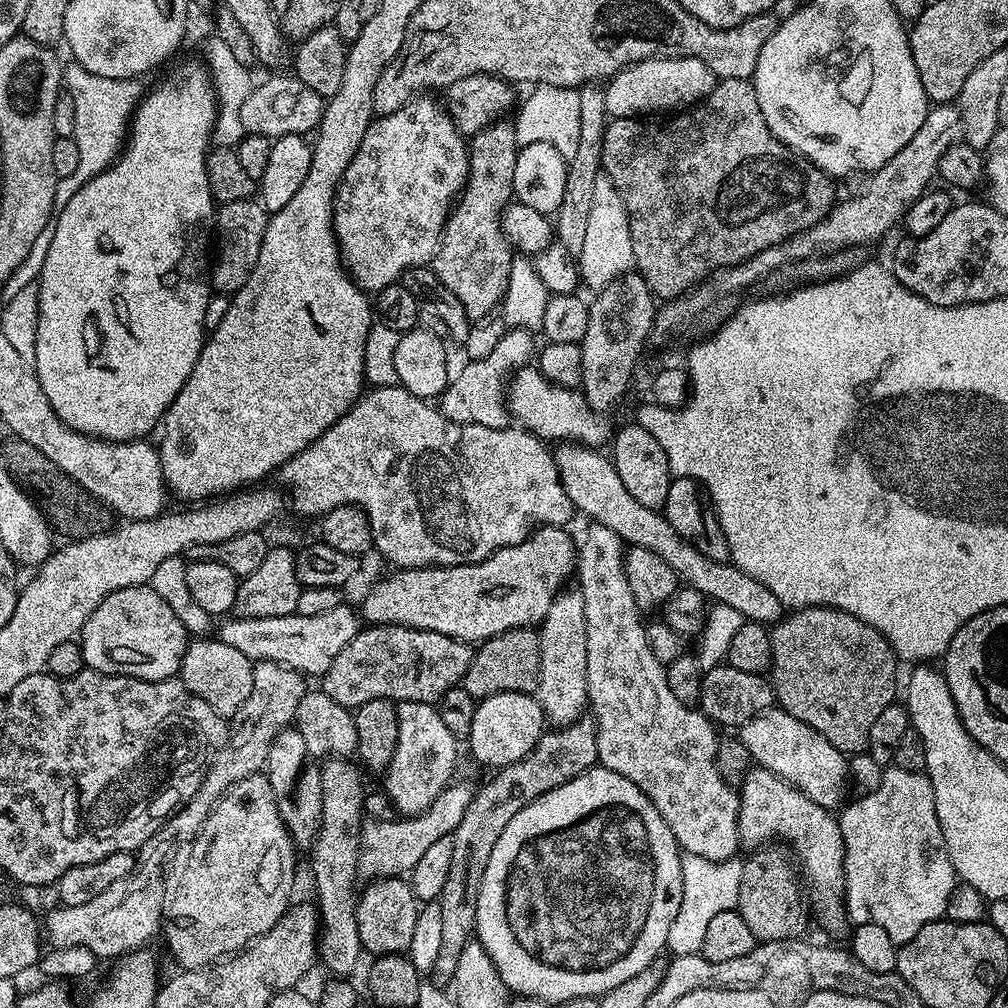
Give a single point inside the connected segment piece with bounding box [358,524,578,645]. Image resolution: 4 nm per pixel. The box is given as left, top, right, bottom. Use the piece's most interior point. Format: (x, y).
(514, 587)

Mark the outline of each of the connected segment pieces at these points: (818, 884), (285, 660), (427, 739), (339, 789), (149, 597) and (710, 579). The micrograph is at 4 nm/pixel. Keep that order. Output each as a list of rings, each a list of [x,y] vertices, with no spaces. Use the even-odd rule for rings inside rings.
[[[752,766],[744,772],[738,795],[738,834],[741,845],[745,849],[748,847],[748,850],[755,850],[769,842],[787,845],[794,853],[803,883],[810,893],[815,919],[817,916],[821,926],[828,932],[847,933],[850,921],[844,910],[844,843],[839,819],[778,774],[759,766]]]
[[[344,602],[334,606],[334,610],[326,610],[326,614],[310,614],[309,616],[293,614],[278,618],[242,618],[236,616],[228,619],[223,621],[225,624],[221,626],[220,632],[218,628],[218,639],[226,642],[226,646],[234,646],[234,650],[242,650],[242,654],[246,654],[246,658],[250,658],[253,662],[273,660],[274,663],[282,664],[285,668],[292,668],[295,672],[308,678],[311,676],[323,677],[324,672],[330,670],[330,662],[334,662],[334,658],[338,658],[338,654],[342,654],[344,647],[359,634],[362,627],[362,620],[357,609],[355,607],[347,608],[347,603]]]
[[[430,704],[403,705],[398,730],[398,750],[394,750],[394,758],[382,776],[382,792],[400,816],[419,817],[439,796],[445,795],[444,787],[453,783],[452,775],[456,772],[456,744],[458,738],[450,734],[450,730],[446,730],[439,707]]]
[[[332,758],[320,769],[322,816],[316,842],[310,849],[312,880],[316,883],[314,903],[320,918],[318,960],[336,978],[348,978],[362,957],[356,921],[358,892],[352,887],[358,881],[357,858],[360,857],[360,830],[365,813],[366,789],[360,781],[361,769],[355,763],[352,765],[352,762],[348,758]]]
[[[139,584],[107,596],[85,622],[78,643],[84,652],[85,665],[91,671],[105,672],[111,676],[133,676],[139,680],[170,680],[180,671],[189,639],[189,632],[184,629],[182,622],[178,622],[174,610],[170,610],[170,606],[166,606],[166,602],[154,594],[151,586]]]
[[[560,442],[555,445],[554,457],[558,466],[558,474],[566,494],[570,498],[573,509],[580,512],[587,519],[596,524],[614,530],[618,538],[625,545],[650,550],[650,554],[658,554],[670,570],[674,570],[677,581],[683,582],[687,587],[698,590],[709,601],[717,604],[732,606],[742,614],[745,621],[771,626],[780,619],[782,605],[778,598],[762,582],[750,578],[742,569],[731,562],[711,560],[706,558],[694,546],[690,546],[674,526],[664,516],[663,511],[642,506],[626,490],[622,478],[618,478],[618,470],[603,451],[586,448],[582,444],[569,444]]]

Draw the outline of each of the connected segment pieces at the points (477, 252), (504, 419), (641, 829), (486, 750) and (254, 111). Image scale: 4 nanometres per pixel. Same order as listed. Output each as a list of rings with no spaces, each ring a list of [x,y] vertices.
[[[508,118],[487,124],[471,137],[468,144],[468,181],[444,222],[440,245],[432,257],[430,267],[440,284],[446,286],[458,302],[462,302],[468,319],[473,322],[485,320],[499,309],[510,282],[514,248],[500,229],[500,216],[513,199],[517,151],[516,129]]]
[[[508,328],[498,346],[484,360],[468,360],[460,373],[449,379],[448,386],[439,397],[438,407],[442,415],[459,424],[473,424],[487,428],[506,428],[510,413],[506,403],[506,389],[510,377],[517,368],[523,368],[533,359],[533,333],[521,328]]]
[[[593,766],[570,782],[534,798],[534,802],[522,806],[522,810],[518,810],[518,814],[506,822],[506,830],[498,834],[490,862],[486,862],[486,874],[482,874],[482,890],[478,890],[475,939],[479,940],[486,954],[490,954],[490,962],[494,962],[509,993],[535,996],[538,1000],[548,1001],[552,1006],[563,1005],[565,1000],[579,996],[599,998],[614,990],[614,986],[622,986],[626,978],[634,978],[634,974],[653,967],[657,963],[656,955],[665,951],[670,928],[682,906],[681,855],[680,845],[670,826],[666,826],[666,818],[658,814],[654,802],[650,802],[650,798],[646,798],[646,794],[642,794],[642,790],[638,790],[630,778],[622,778],[622,774],[614,774],[614,770],[603,766]]]
[[[503,692],[483,697],[476,705],[474,722],[470,722],[470,734],[466,737],[473,758],[491,770],[526,759],[546,731],[546,708],[539,702],[535,695],[527,692]]]
[[[295,75],[272,76],[253,87],[250,98],[242,106],[242,126],[249,136],[285,136],[308,134],[320,125],[324,113],[325,97],[314,94]]]

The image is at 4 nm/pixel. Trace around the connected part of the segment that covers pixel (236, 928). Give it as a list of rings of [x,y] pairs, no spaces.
[[[257,774],[247,776],[238,782],[234,782],[234,786],[230,786],[230,790],[226,790],[223,798],[216,803],[214,810],[206,818],[202,830],[194,838],[194,842],[188,845],[186,855],[179,865],[179,868],[181,867],[180,873],[178,873],[179,868],[175,873],[175,876],[177,875],[176,884],[174,876],[174,883],[171,885],[170,895],[166,900],[162,923],[162,937],[164,936],[165,942],[168,943],[169,954],[180,963],[179,967],[184,970],[209,967],[247,948],[256,937],[269,932],[283,918],[284,913],[290,907],[290,901],[288,899],[292,896],[292,879],[296,876],[296,855],[298,855],[298,849],[293,844],[292,835],[288,833],[286,826],[282,822],[282,818],[278,814],[278,806],[276,805],[276,799],[272,793],[272,787],[270,786],[267,775]]]

